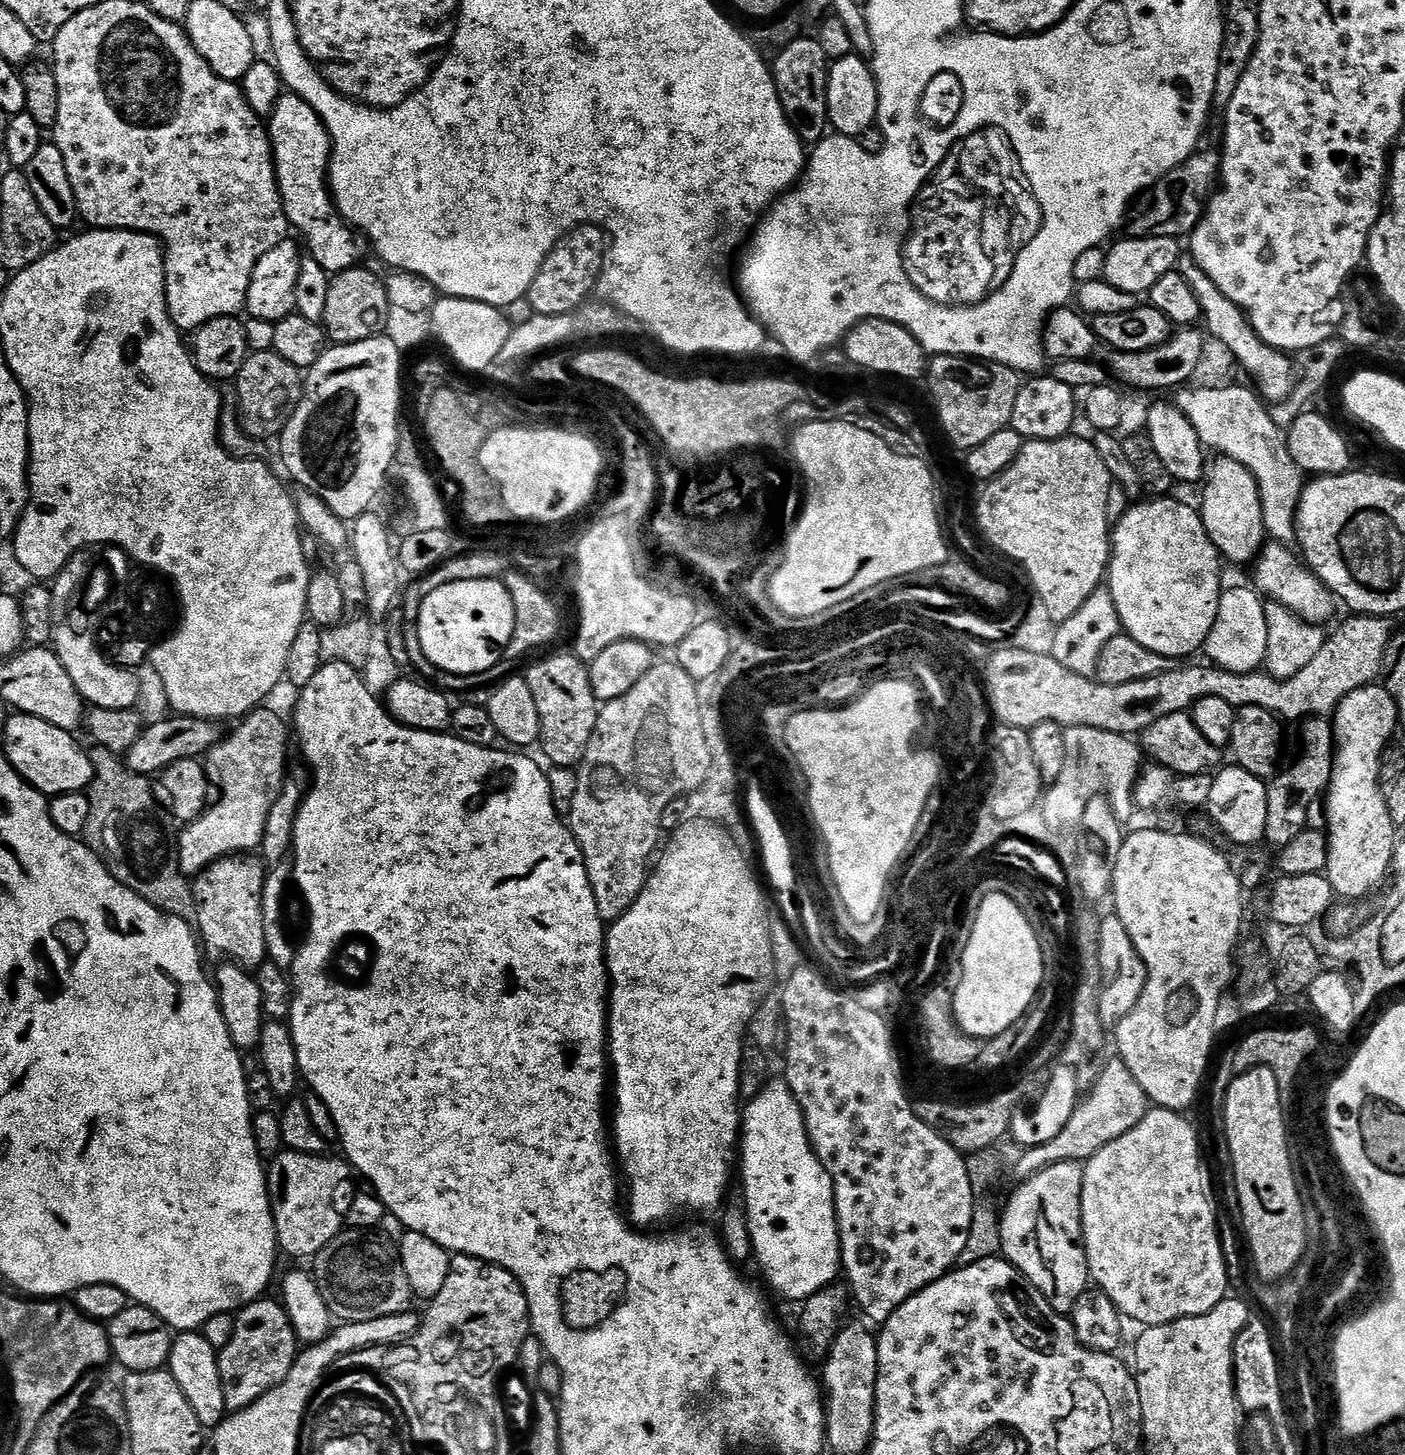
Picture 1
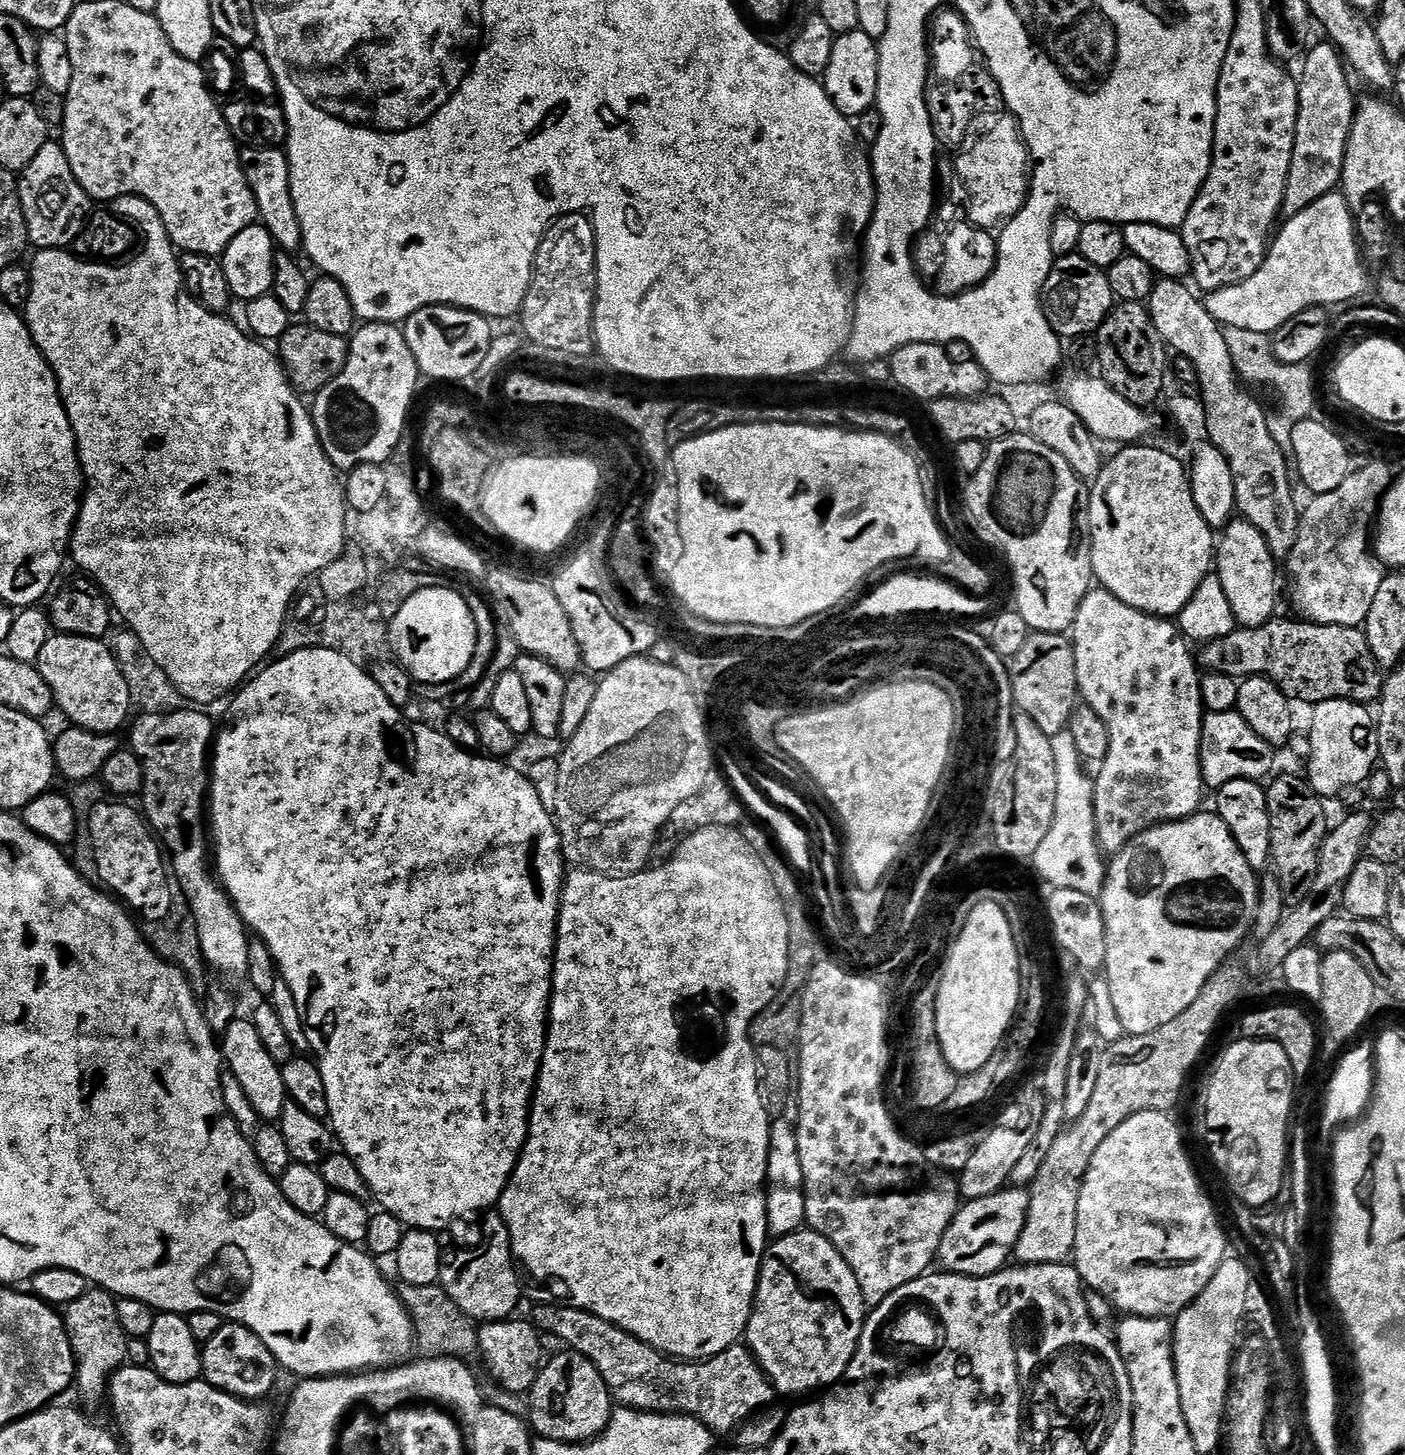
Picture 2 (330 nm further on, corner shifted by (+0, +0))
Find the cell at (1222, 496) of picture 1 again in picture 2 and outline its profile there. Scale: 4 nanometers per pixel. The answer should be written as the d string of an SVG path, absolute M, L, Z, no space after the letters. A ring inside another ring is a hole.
M1234 518L1219 533L1214 553L1214 575L1222 582L1226 598L1230 601L1230 610L1234 610L1237 625L1242 628L1262 626L1277 615L1276 612L1276 564L1266 538L1254 526L1243 518Z

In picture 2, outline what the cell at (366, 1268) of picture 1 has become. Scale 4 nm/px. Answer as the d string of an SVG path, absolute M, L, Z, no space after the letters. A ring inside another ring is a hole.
M439 1283L430 1286L410 1286L404 1284L398 1295L412 1319L414 1340L424 1356L457 1356L467 1361L468 1356L476 1356L480 1350L478 1328L471 1318L465 1314L446 1294Z

